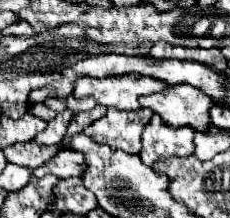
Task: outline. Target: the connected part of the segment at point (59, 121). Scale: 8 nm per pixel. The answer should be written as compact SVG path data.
M63 110L59 112L51 122L47 122L47 128L43 132L39 132L39 136L35 136L35 140L39 144L61 144L65 132L67 132L67 124L71 122L73 112L71 110Z

